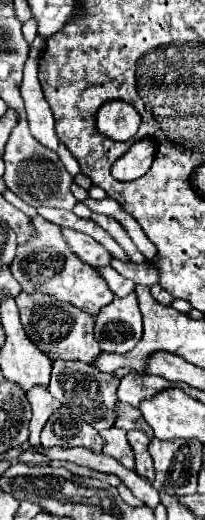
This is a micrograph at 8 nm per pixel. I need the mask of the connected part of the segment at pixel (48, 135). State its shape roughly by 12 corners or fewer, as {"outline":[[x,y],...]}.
{"outline":[[37,34],[25,62],[21,96],[29,130],[57,152],[71,176],[79,162],[57,138],[51,108],[37,80],[45,38]]}

